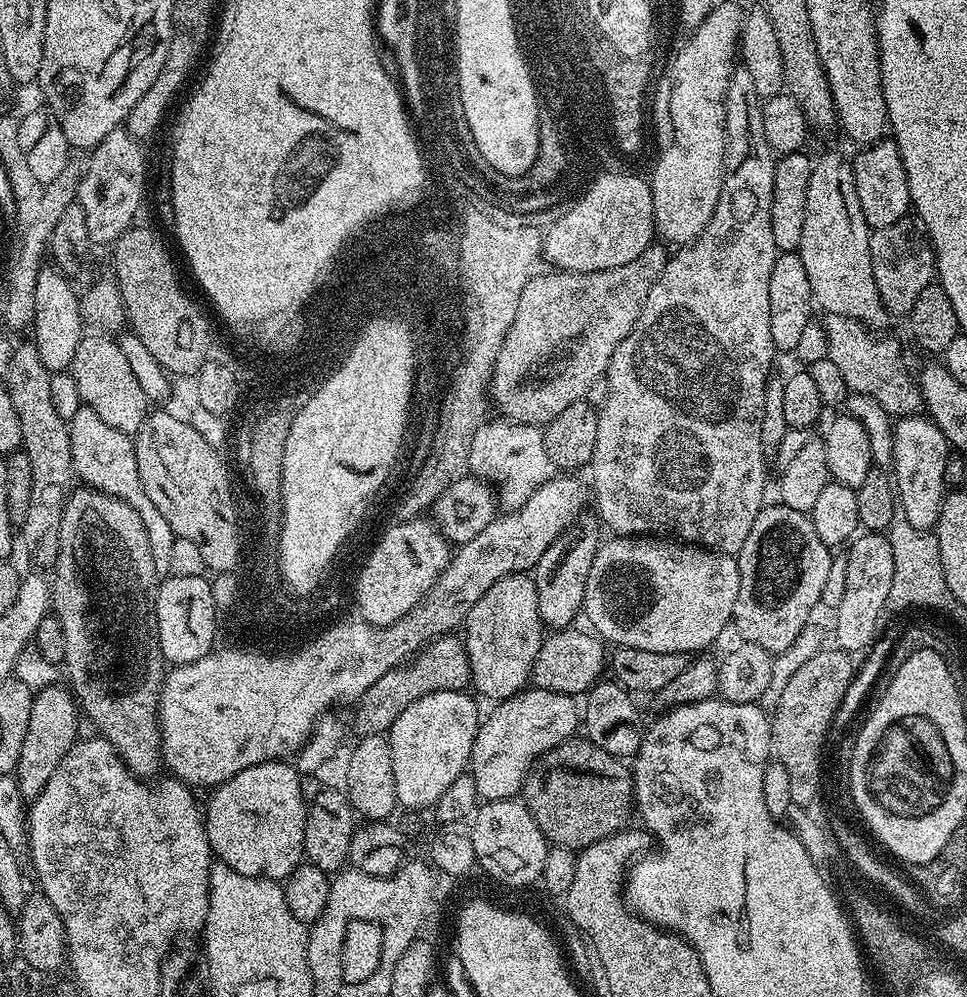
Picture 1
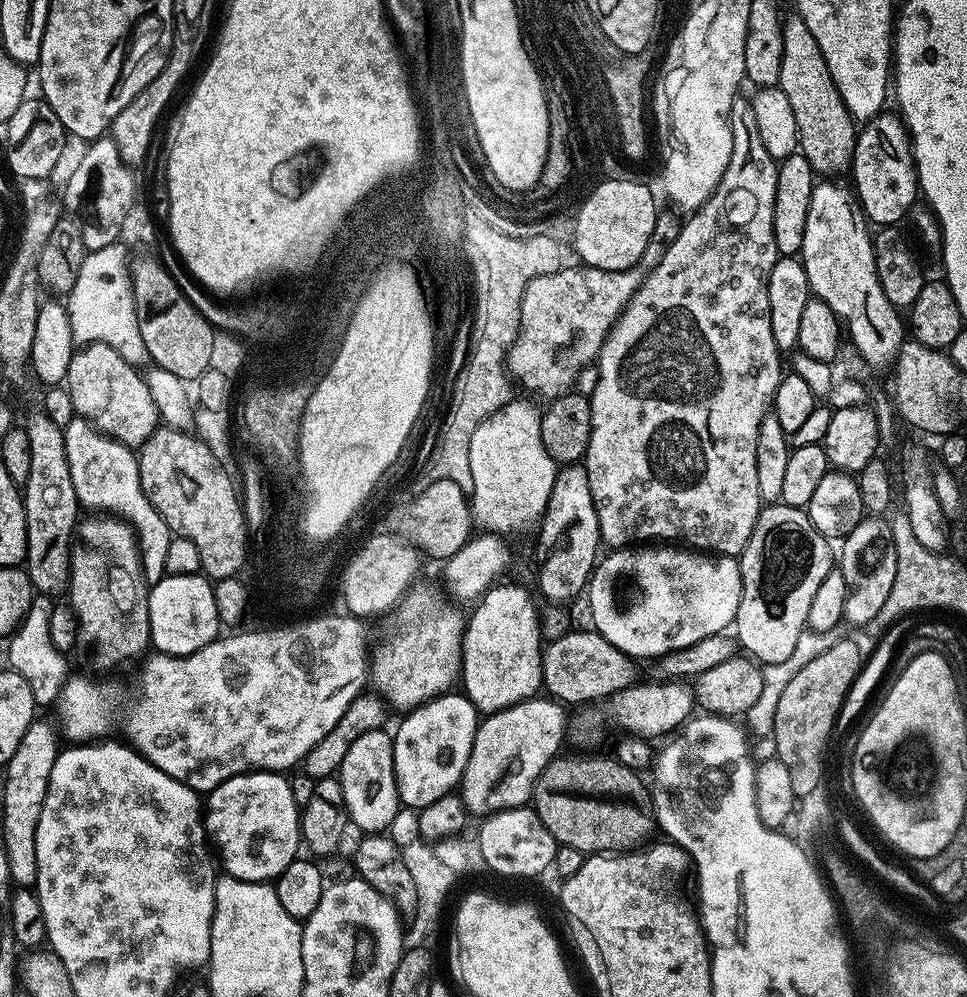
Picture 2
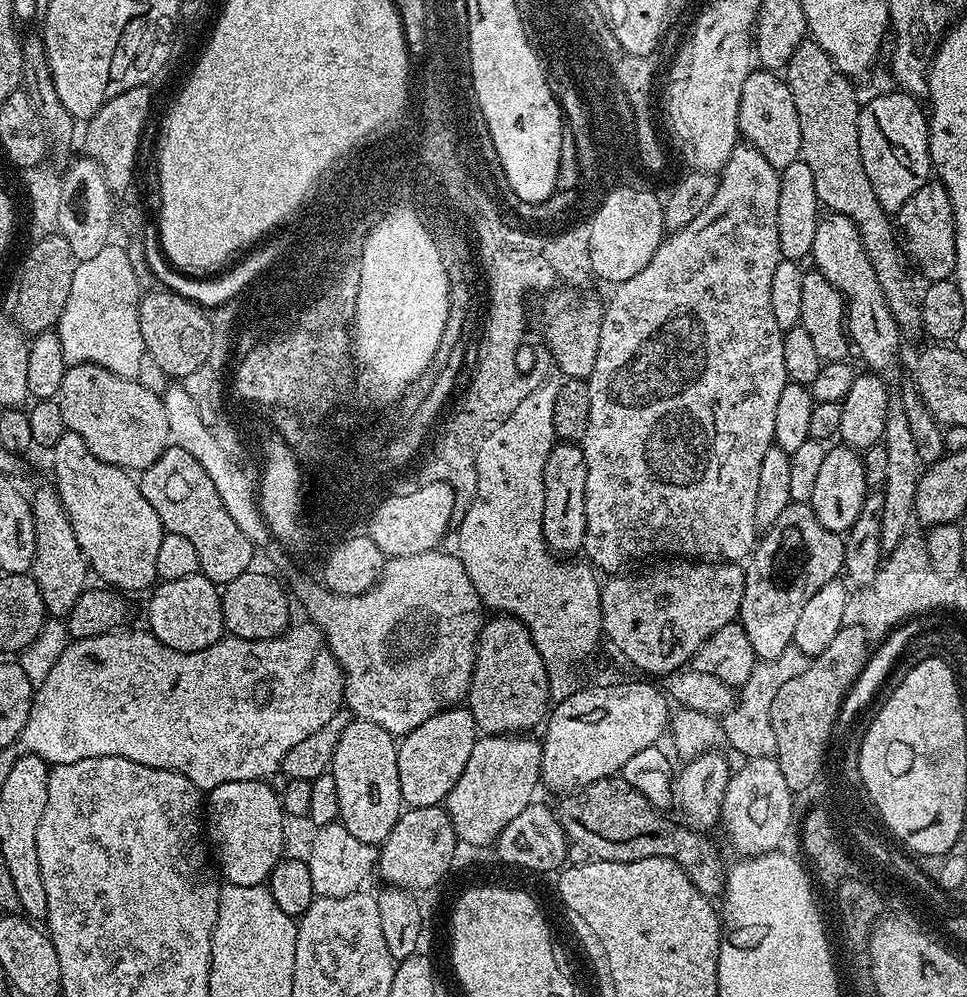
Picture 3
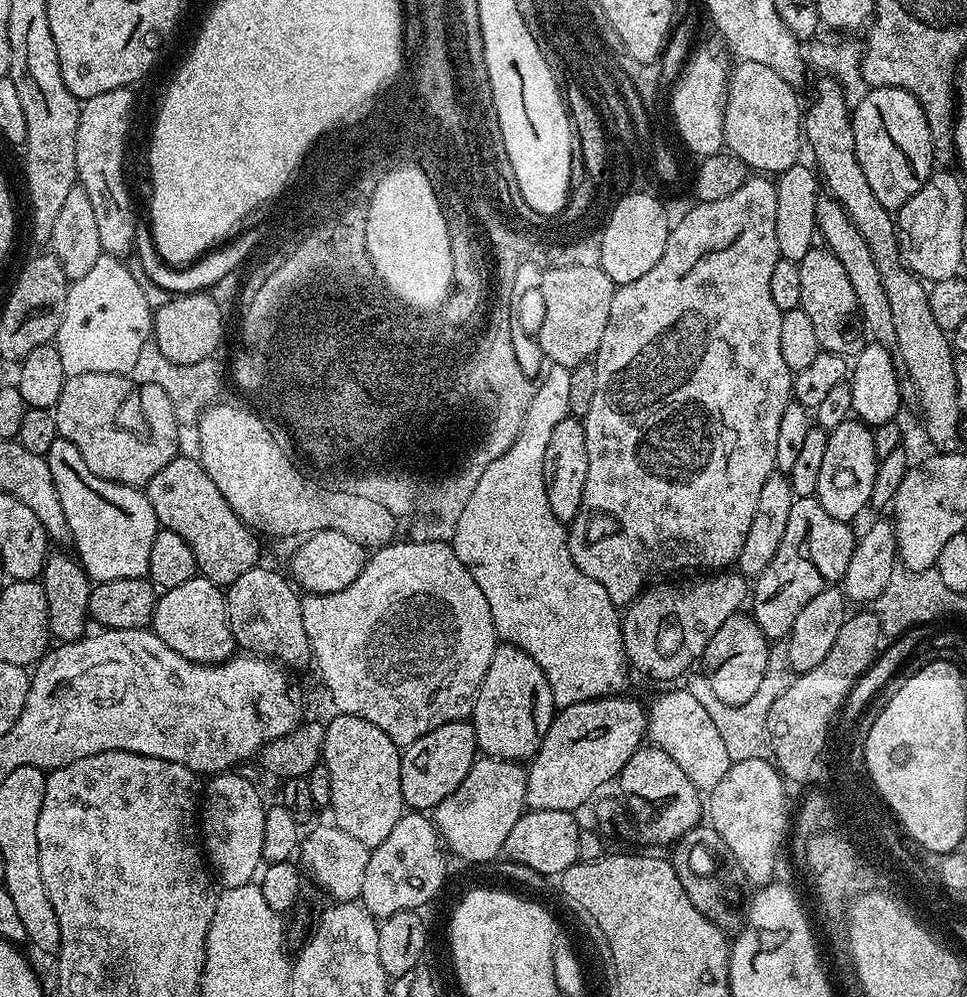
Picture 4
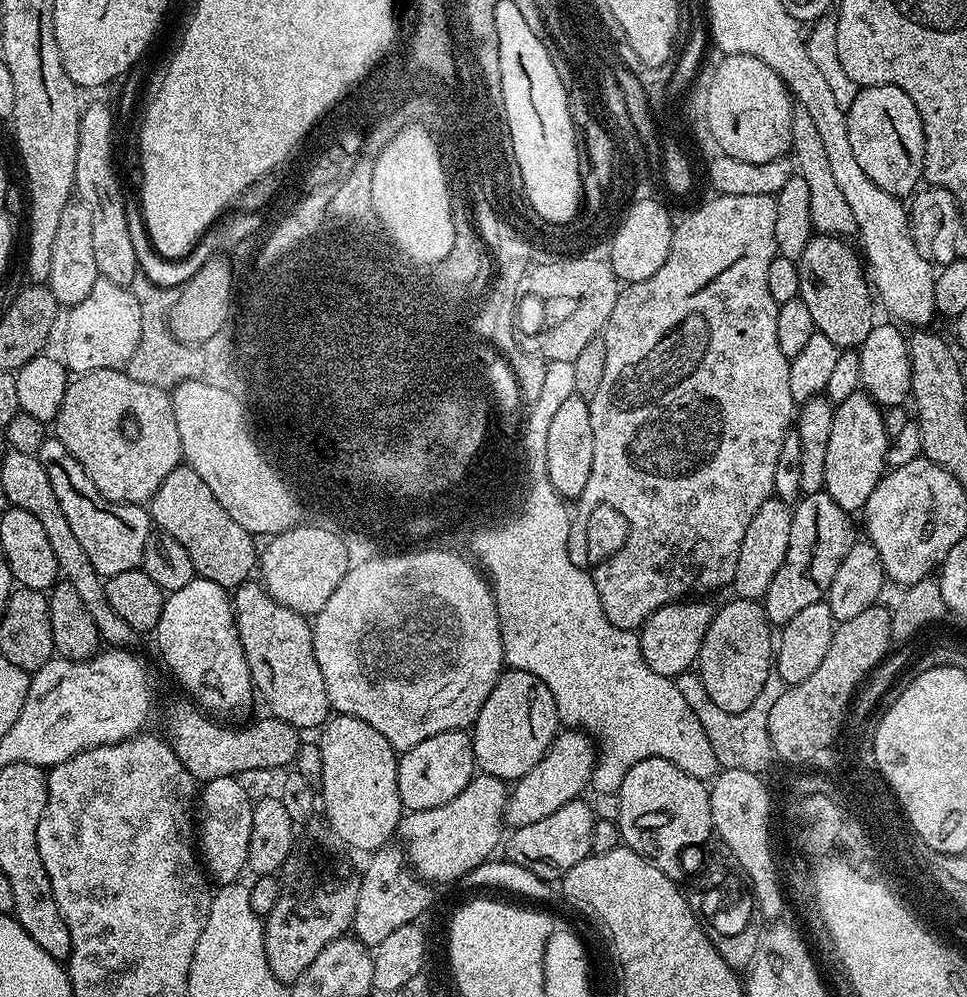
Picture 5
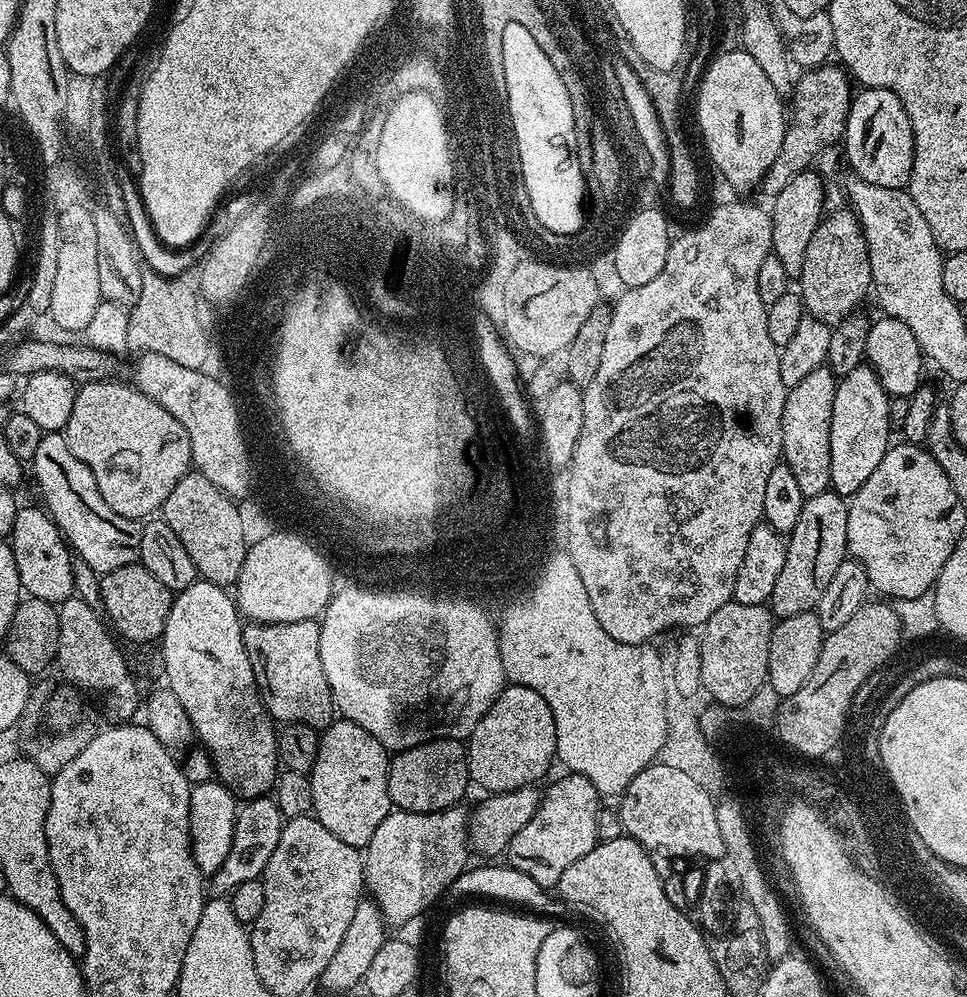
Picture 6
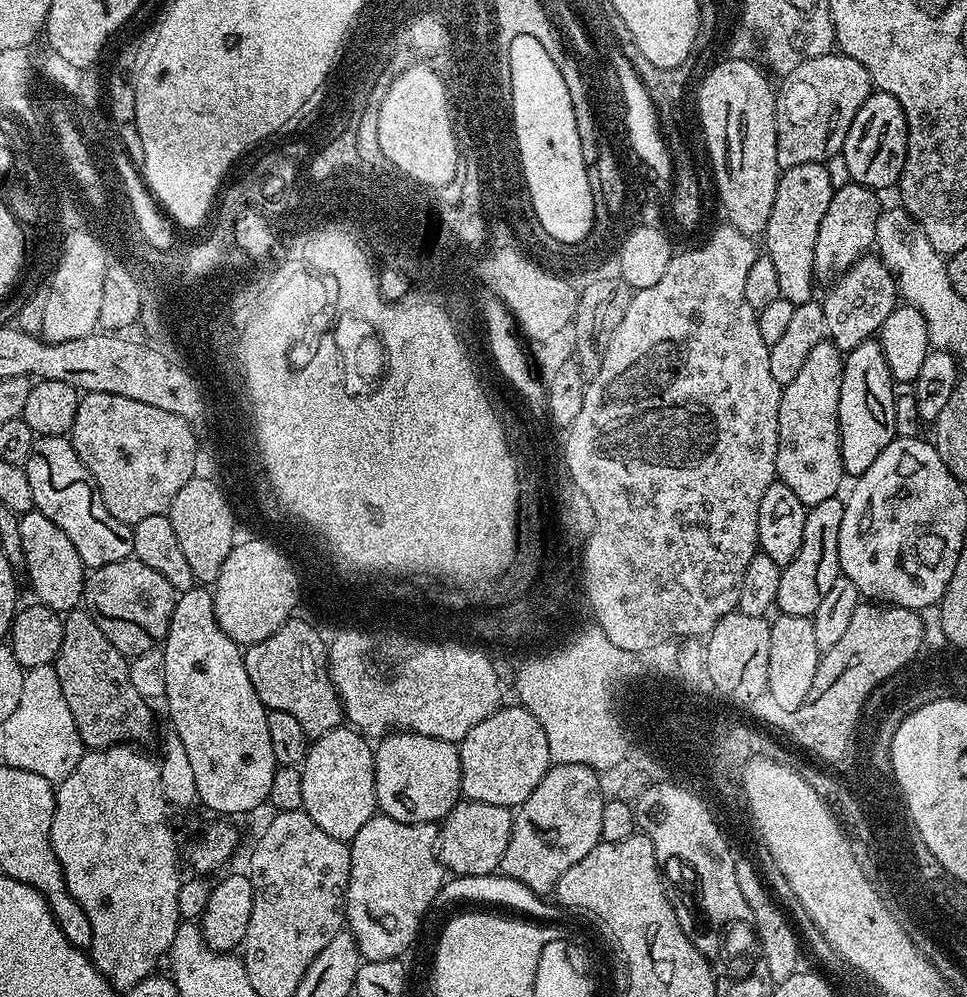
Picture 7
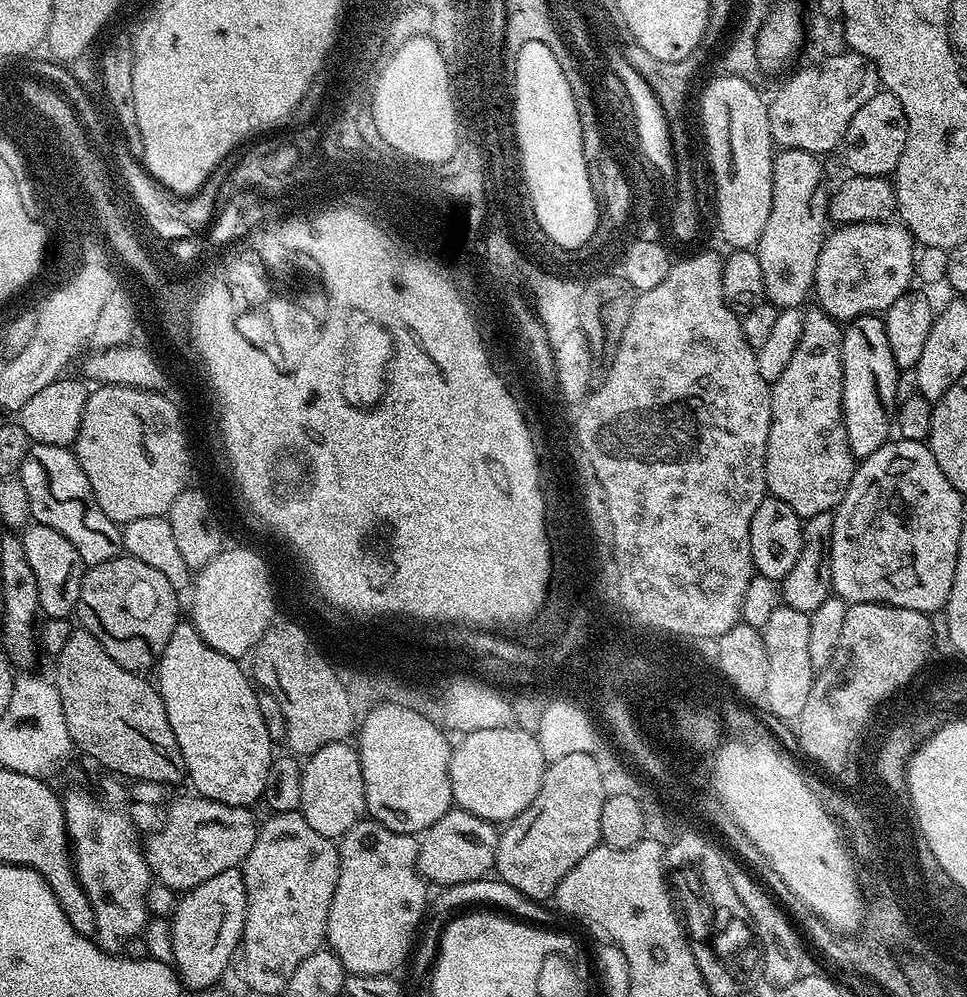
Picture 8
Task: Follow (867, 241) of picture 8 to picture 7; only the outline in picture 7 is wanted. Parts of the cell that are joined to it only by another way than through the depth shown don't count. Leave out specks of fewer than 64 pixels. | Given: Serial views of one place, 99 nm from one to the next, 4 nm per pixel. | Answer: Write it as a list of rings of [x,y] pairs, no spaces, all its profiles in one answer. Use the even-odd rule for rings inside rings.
[[[865,254],[853,260],[829,288],[832,289],[822,297],[826,336],[841,354],[875,337],[882,322],[886,322],[886,318],[890,318],[892,311],[898,307],[896,279],[876,254]]]

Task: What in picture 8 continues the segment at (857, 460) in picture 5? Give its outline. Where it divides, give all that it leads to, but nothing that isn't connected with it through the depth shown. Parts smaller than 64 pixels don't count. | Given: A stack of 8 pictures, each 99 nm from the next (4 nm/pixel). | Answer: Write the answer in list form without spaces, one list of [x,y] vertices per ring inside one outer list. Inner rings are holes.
[[[873,314],[847,321],[840,337],[840,357],[842,358],[842,406],[846,438],[853,457],[863,458],[874,454],[874,450],[888,443],[894,432],[894,417],[898,407],[896,397],[898,369],[894,362],[894,354],[890,351],[890,341],[886,339],[886,326],[883,319]]]

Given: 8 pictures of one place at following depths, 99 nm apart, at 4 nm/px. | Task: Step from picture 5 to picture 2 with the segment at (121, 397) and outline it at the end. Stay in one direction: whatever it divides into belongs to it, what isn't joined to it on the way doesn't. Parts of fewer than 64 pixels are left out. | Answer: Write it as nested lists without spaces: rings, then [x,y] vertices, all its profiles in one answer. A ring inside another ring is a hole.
[[[94,343],[77,347],[70,358],[66,387],[76,416],[88,420],[95,428],[127,448],[139,449],[156,433],[161,423],[154,398],[150,398],[148,381],[116,350]]]

